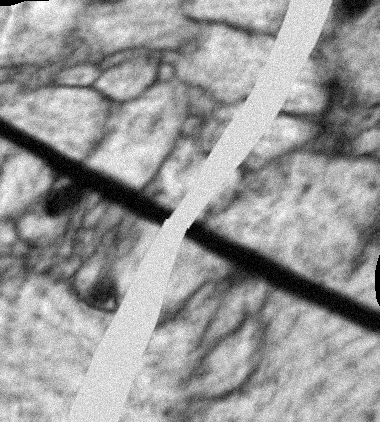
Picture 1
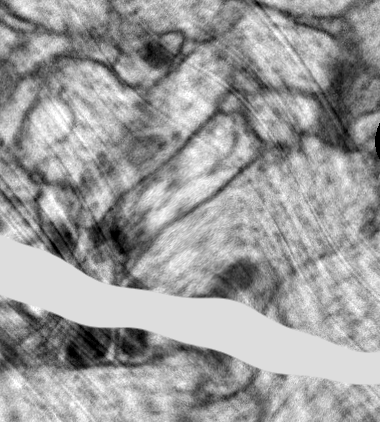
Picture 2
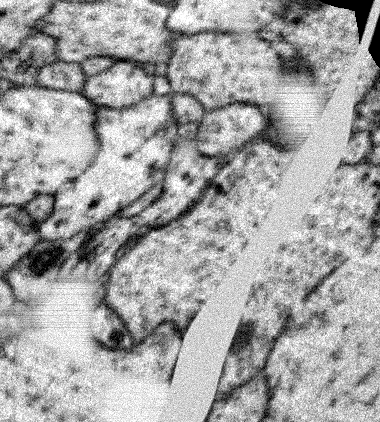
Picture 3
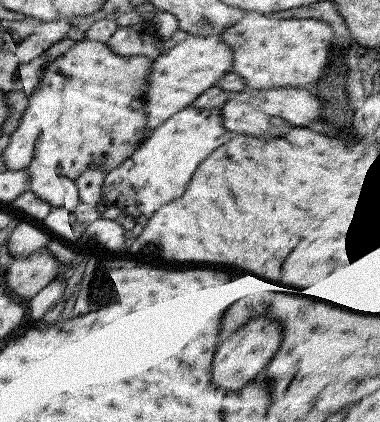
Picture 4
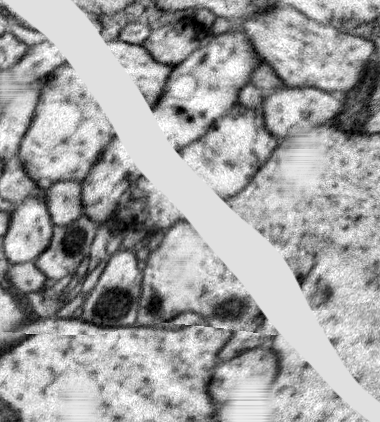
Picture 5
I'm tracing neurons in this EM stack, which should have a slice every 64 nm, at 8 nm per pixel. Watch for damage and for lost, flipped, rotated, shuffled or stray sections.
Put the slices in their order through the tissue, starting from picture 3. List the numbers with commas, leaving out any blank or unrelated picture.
3, 1, 5, 2, 4

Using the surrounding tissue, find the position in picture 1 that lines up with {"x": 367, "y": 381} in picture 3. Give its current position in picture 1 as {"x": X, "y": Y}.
{"x": 353, "y": 345}

